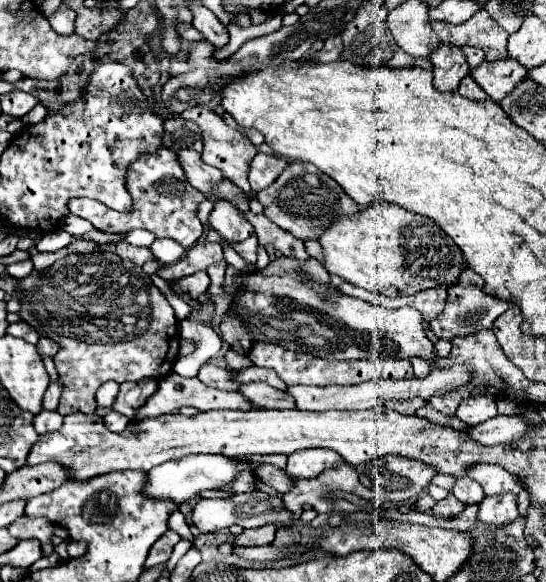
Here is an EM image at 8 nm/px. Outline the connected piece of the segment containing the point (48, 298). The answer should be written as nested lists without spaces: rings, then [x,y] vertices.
[[[112,252],[70,254],[42,272],[32,270],[20,280],[20,290],[20,318],[42,336],[52,338],[60,347],[54,356],[54,364],[62,380],[62,396],[56,408],[62,416],[70,412],[92,414],[96,410],[96,390],[106,380],[114,380],[118,384],[144,378],[160,380],[172,372],[174,360],[170,360],[170,354],[176,354],[180,346],[178,320],[174,316],[174,308],[152,284],[150,276],[144,274],[142,266],[136,266]]]

